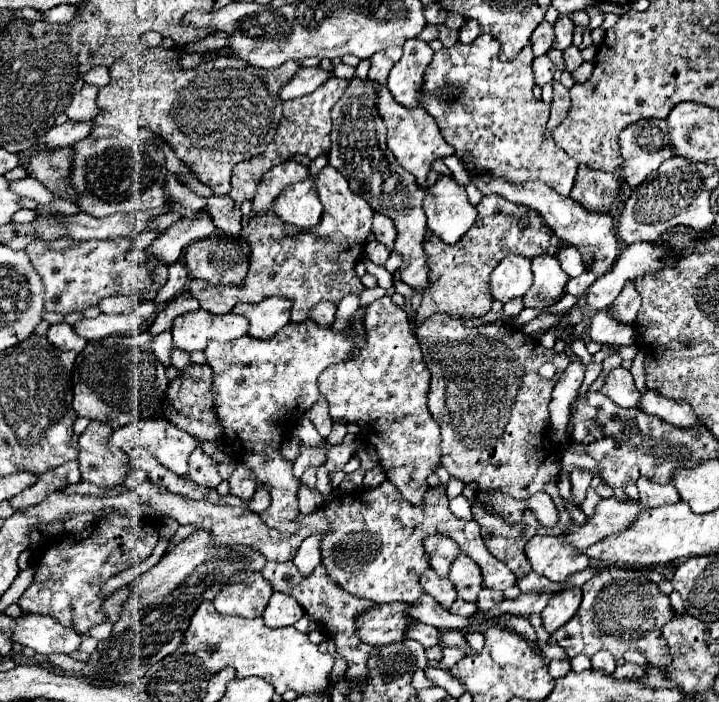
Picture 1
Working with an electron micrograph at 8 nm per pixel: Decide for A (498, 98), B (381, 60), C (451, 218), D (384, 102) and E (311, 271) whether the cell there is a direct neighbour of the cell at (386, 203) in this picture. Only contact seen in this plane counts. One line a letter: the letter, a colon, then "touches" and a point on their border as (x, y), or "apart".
A: apart
B: touches (374, 81)
C: touches (424, 212)
D: touches (388, 144)
E: touches (351, 188)

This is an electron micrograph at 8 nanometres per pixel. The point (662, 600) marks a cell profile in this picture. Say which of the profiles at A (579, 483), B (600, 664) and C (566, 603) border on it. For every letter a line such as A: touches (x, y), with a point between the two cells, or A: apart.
A: apart
B: touches (607, 651)
C: touches (573, 614)

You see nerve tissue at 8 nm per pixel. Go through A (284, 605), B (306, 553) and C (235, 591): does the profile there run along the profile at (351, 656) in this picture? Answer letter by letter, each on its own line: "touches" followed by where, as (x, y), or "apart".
A: touches (293, 599)
B: touches (301, 573)
C: touches (267, 581)

